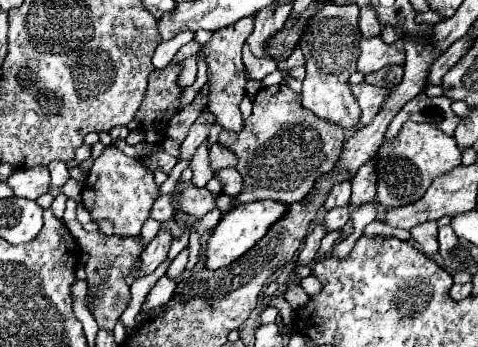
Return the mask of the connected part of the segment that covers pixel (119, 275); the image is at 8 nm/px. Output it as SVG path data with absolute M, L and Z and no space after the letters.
M69 198L63 222L77 238L77 244L81 246L81 250L89 256L89 260L85 264L87 284L89 284L89 308L91 308L91 314L95 314L99 328L113 330L113 326L117 324L119 316L123 314L131 300L129 286L125 284L125 276L135 272L143 246L141 246L139 238L117 238L117 236L105 236L103 232L89 234L89 232L81 230L81 224L75 218L75 210L77 210L77 200Z

